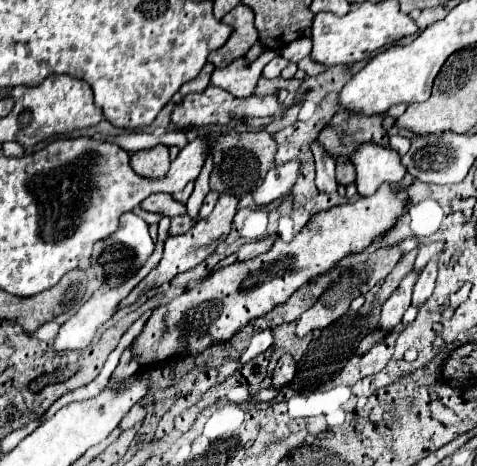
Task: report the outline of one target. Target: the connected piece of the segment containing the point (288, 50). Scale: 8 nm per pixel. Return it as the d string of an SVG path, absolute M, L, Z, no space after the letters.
M298 38L294 42L284 46L281 50L281 55L291 63L298 64L302 58L306 58L312 50L312 40L310 38Z

